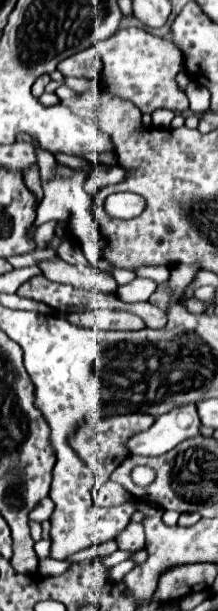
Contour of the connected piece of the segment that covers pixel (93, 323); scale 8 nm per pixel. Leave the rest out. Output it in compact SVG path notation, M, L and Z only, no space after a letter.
M90 310L82 314L70 314L68 320L72 324L80 324L86 328L100 328L100 330L140 330L146 328L142 318L128 314L128 312L118 312L118 310Z

